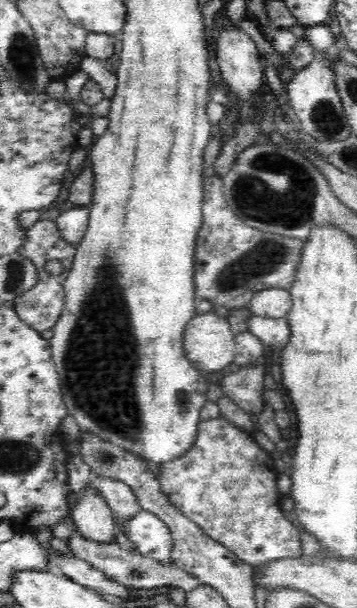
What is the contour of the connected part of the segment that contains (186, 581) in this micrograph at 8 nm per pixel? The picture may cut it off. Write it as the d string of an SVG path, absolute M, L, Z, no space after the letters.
M73 531L65 541L73 555L93 564L118 583L133 588L156 588L167 585L178 587L185 592L192 591L203 585L195 576L181 570L175 564L166 565L154 558L143 556L136 548L132 551L124 549L117 542L103 543L86 539L79 531Z

